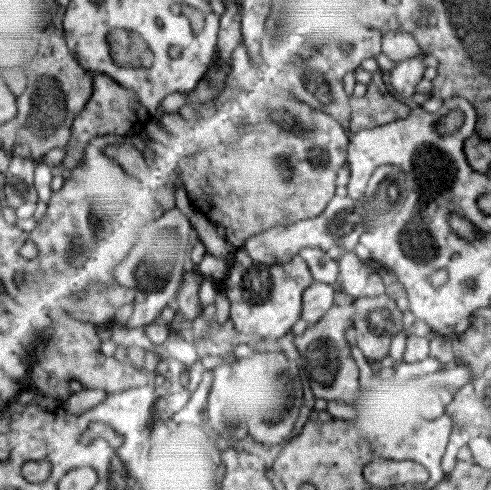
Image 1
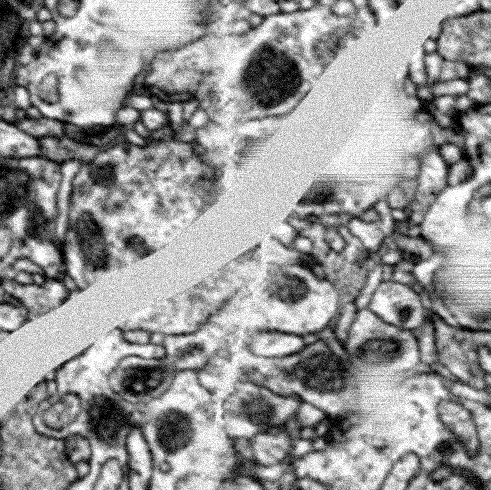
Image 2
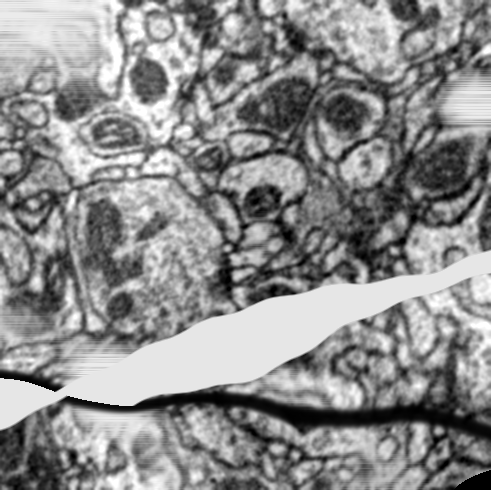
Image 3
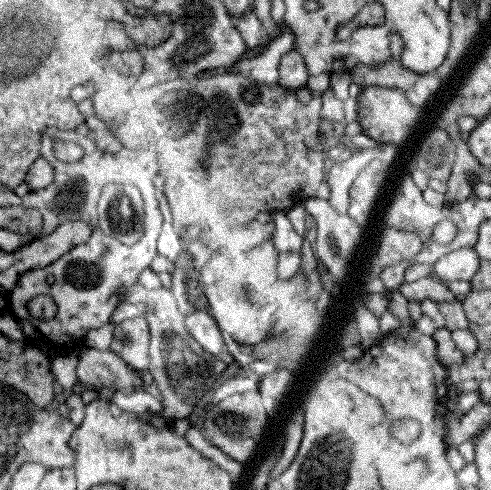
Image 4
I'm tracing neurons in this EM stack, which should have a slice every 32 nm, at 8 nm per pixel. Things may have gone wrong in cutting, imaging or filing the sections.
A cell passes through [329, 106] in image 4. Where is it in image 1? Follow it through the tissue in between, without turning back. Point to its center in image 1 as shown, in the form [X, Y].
[173, 123]

